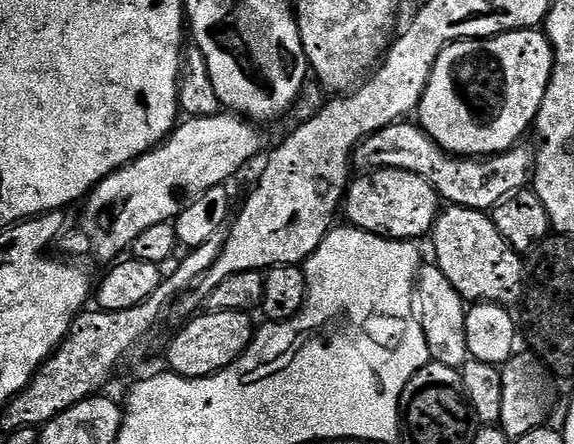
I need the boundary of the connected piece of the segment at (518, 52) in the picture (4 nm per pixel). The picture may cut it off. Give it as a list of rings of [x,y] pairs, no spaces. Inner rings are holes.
[[[538,28],[510,30],[495,38],[452,42],[440,52],[432,68],[432,76],[416,111],[417,125],[436,144],[440,144],[440,148],[457,157],[489,158],[503,154],[519,145],[526,129],[535,125],[553,71],[554,50],[550,39]]]

